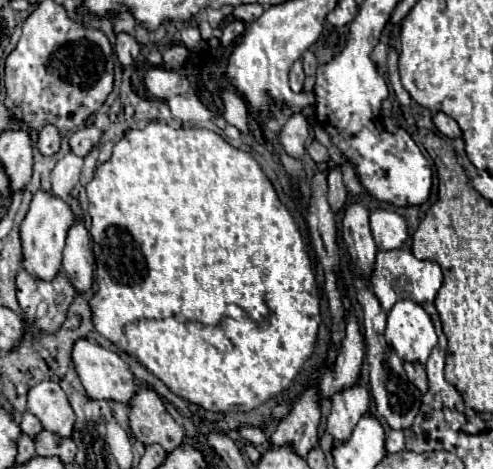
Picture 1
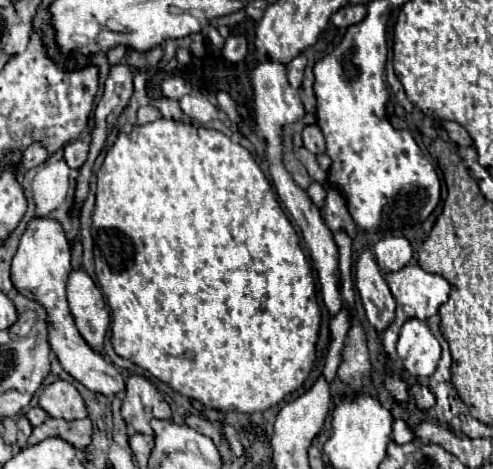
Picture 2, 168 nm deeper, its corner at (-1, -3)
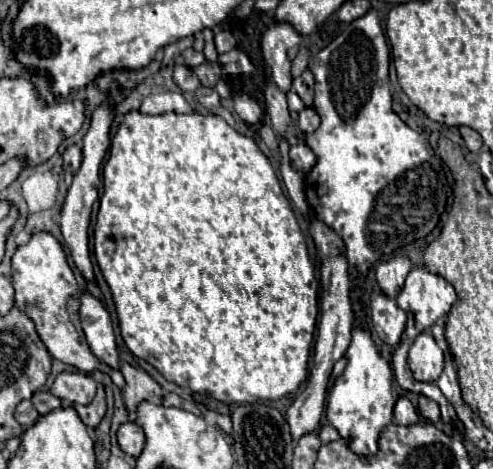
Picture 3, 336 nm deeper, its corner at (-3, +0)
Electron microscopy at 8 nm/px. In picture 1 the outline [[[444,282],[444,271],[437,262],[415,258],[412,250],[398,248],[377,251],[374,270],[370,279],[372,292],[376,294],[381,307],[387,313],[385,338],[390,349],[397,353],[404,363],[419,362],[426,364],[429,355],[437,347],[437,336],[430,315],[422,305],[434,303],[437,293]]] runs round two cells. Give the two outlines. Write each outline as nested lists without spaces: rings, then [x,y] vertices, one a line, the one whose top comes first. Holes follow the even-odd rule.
[[[405,248],[377,251],[372,278],[369,281],[372,292],[376,294],[377,300],[379,300],[381,307],[384,307],[386,313],[389,313],[394,303],[401,299],[413,300],[419,305],[428,302],[434,303],[443,282],[444,271],[441,271],[437,262],[415,258],[412,250]]]
[[[401,299],[387,313],[386,342],[404,363],[419,362],[424,365],[437,347],[438,334],[433,325],[422,305]]]

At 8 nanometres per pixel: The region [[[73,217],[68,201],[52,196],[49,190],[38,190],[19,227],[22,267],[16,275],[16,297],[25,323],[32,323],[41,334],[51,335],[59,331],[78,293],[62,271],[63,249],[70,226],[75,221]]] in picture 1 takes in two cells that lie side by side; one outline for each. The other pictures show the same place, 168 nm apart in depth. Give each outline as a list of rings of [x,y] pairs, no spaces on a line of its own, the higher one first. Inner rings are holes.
[[[38,190],[32,197],[29,211],[19,227],[21,241],[21,265],[37,280],[51,281],[62,271],[62,254],[70,226],[74,223],[68,201],[52,196],[49,190]]]
[[[23,267],[16,275],[16,297],[22,310],[25,323],[32,323],[41,334],[55,334],[63,325],[67,317],[68,308],[74,302],[78,292],[71,286],[64,271],[58,272],[55,279],[51,281],[37,280],[27,273]]]

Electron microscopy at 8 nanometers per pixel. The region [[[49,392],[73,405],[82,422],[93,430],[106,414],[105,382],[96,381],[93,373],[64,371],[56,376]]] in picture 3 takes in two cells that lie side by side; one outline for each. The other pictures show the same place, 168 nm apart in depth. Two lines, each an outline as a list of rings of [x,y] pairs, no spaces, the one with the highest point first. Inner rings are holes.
[[[64,371],[50,385],[52,395],[71,405],[90,404],[97,394],[97,381],[93,373]]]
[[[105,382],[97,383],[97,394],[96,397],[92,399],[90,404],[82,405],[75,404],[73,405],[76,412],[80,415],[82,422],[89,427],[90,430],[93,430],[94,427],[100,425],[100,421],[104,418],[106,414],[106,393],[105,393]]]

